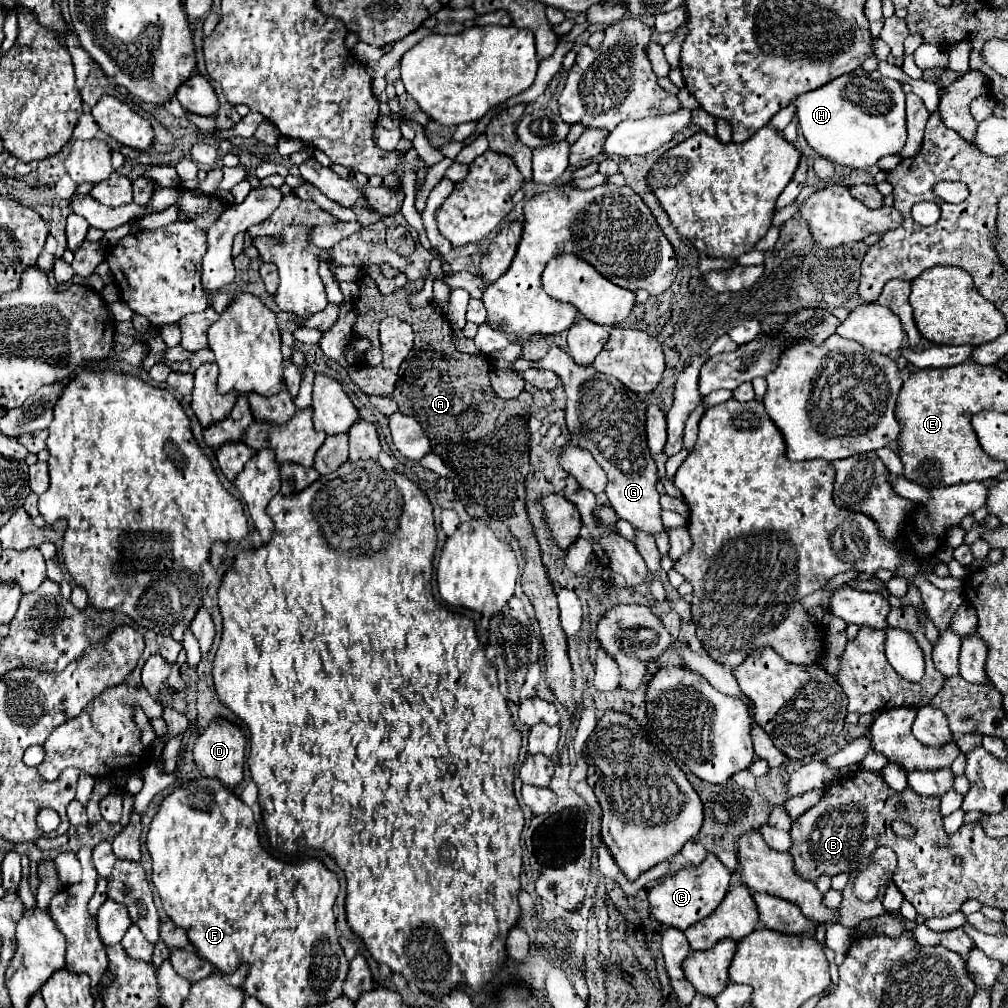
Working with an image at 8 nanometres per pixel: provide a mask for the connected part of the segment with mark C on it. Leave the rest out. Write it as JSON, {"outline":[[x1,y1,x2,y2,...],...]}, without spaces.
{"outline":[[707,854,707,858,699,866,679,870,667,876,659,886,649,890,651,912,663,926,687,930,695,922,707,918,721,904,729,890,729,876,729,870,719,862,719,858,715,854]]}

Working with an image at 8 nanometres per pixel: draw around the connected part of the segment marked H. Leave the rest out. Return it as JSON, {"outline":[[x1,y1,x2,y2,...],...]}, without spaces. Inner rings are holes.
{"outline":[[863,68,853,70,851,74,843,74,827,82,827,86,819,86,807,94,799,94,793,104,797,108,795,116,799,120,801,132,809,146,823,158,841,166,871,168,879,158,897,154,905,146,905,92,901,90,901,84,897,80,891,80,879,72,865,72]]}

